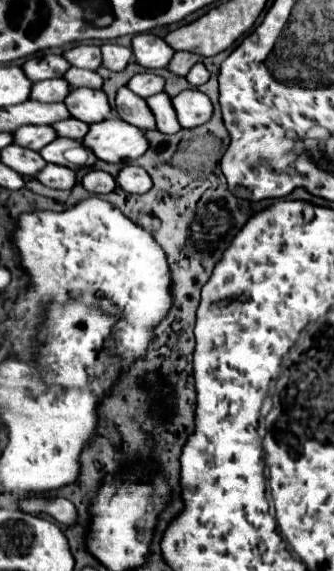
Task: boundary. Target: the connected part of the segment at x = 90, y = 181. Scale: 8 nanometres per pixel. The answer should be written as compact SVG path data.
M89 170L83 176L81 184L91 194L109 194L117 186L115 178L109 172L105 172L105 170Z

